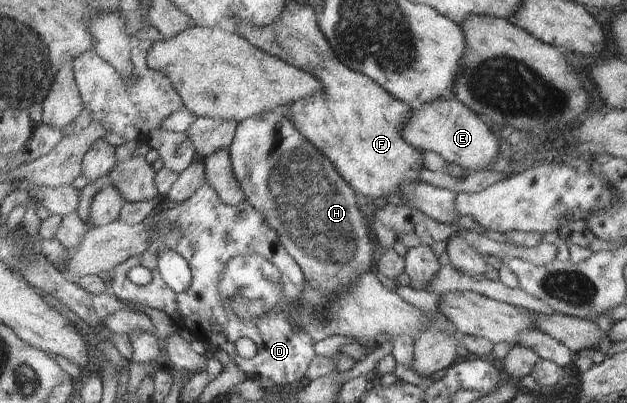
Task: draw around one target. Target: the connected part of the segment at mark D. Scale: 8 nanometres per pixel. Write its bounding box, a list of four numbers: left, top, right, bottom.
[109,180,317,386]

